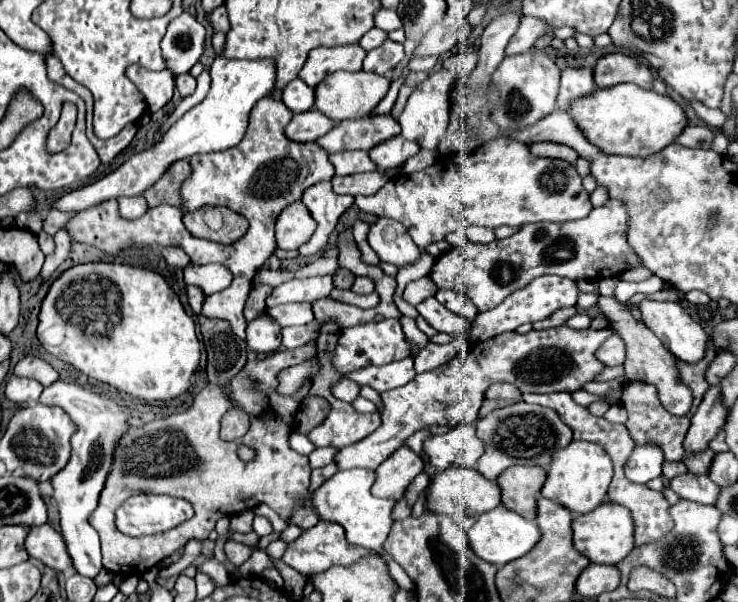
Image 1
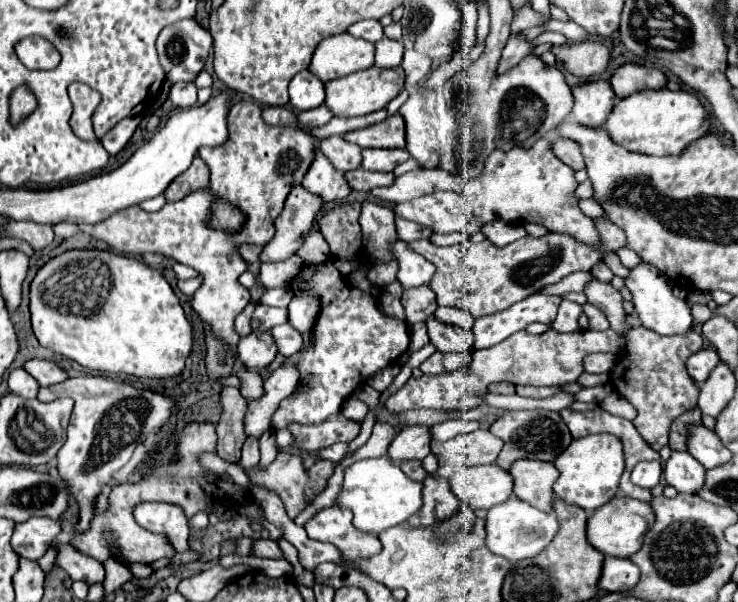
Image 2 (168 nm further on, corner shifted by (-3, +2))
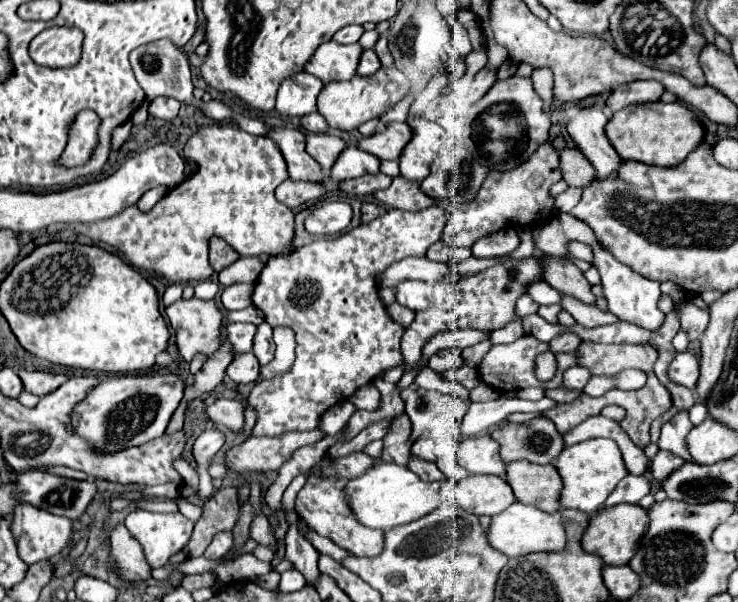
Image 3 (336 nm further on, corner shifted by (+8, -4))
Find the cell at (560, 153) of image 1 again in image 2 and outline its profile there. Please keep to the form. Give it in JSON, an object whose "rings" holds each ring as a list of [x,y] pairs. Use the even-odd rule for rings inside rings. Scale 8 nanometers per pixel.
{"rings":[[[560,138],[552,144],[552,150],[554,154],[564,162],[568,164],[572,170],[582,170],[584,168],[584,158],[582,158],[582,152],[580,152],[580,146],[570,140],[570,138]]]}

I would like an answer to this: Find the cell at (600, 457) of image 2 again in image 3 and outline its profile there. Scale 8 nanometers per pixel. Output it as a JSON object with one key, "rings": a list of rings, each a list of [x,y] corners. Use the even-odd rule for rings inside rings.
{"rings":[[[593,438],[573,446],[565,446],[557,458],[557,470],[563,480],[563,490],[559,494],[559,502],[563,508],[575,508],[585,514],[597,512],[613,488],[627,476],[627,468],[621,458],[619,446],[609,438]]]}

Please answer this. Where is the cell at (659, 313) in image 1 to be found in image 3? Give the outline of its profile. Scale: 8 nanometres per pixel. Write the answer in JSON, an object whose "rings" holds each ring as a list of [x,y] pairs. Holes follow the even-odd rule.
{"rings":[[[595,244],[593,252],[595,252],[593,266],[601,274],[601,286],[603,286],[603,294],[607,298],[607,304],[609,304],[609,312],[615,314],[619,320],[631,322],[631,324],[635,324],[639,328],[645,328],[649,332],[657,332],[665,322],[665,314],[657,306],[657,302],[661,298],[659,282],[649,280],[643,274],[635,272],[633,268],[617,262],[601,244]]]}

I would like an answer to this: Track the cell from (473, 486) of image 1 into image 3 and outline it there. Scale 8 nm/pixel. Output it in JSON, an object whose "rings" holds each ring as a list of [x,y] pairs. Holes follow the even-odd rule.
{"rings":[[[467,476],[451,488],[451,498],[475,516],[493,516],[515,502],[511,486],[499,476]]]}

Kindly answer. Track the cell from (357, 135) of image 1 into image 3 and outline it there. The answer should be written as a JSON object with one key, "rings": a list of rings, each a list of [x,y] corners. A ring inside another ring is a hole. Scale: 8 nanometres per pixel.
{"rings":[[[391,122],[385,126],[385,130],[361,138],[357,146],[381,160],[397,160],[409,138],[411,138],[411,130],[405,122]]]}

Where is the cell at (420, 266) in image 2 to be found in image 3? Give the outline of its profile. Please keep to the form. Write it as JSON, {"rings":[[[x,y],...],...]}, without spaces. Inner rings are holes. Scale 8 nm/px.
{"rings":[[[403,280],[395,286],[395,298],[401,306],[407,306],[415,312],[425,310],[433,300],[433,288],[423,280]]]}

